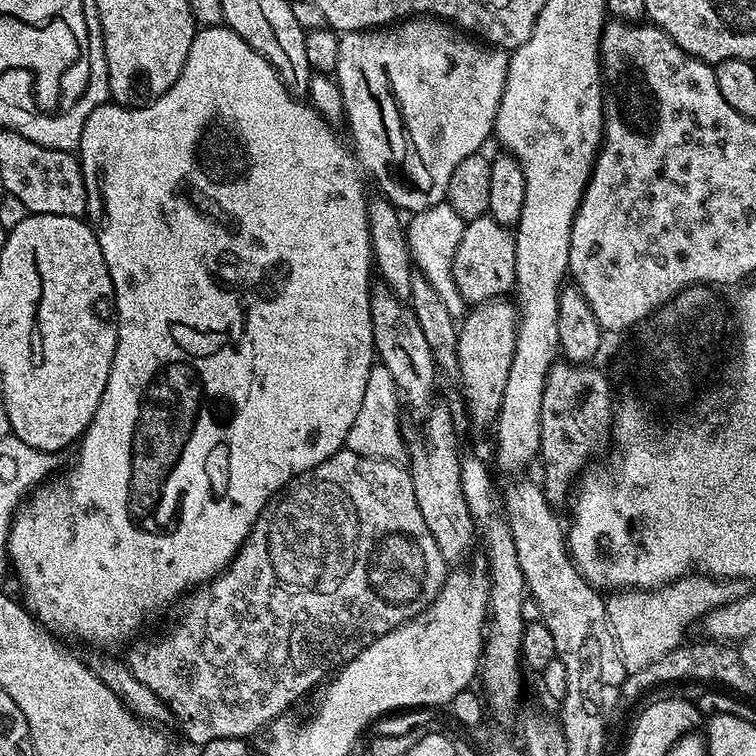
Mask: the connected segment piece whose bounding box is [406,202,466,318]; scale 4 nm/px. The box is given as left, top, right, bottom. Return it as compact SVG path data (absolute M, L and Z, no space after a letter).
M447 202L435 204L415 213L409 220L406 224L408 246L419 275L426 277L430 286L434 286L434 290L438 292L438 298L446 302L446 310L450 310L452 316L463 317L466 305L452 277L452 267L454 266L454 254L458 250L458 242L462 242L466 221L458 214L458 210L454 210Z

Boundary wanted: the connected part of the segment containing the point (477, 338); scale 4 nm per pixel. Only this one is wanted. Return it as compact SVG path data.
M497 298L477 304L463 317L458 328L458 366L460 367L459 387L464 387L464 404L468 407L468 416L484 428L495 425L500 414L502 394L506 394L506 378L510 378L510 364L514 362L516 350L516 326L518 323L518 308L511 299Z

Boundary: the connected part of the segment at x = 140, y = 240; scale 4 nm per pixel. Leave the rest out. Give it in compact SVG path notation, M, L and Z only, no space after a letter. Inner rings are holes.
M204 26L199 29L190 46L190 54L186 54L186 66L182 66L182 74L157 100L139 106L125 106L109 102L98 106L86 118L86 126L82 126L82 138L78 149L80 169L84 175L84 185L88 195L87 219L96 230L98 246L102 246L102 258L106 258L106 266L110 270L110 278L114 286L114 308L116 321L116 349L114 362L110 370L110 378L106 382L106 390L102 394L102 402L98 402L98 410L94 410L94 418L90 426L84 431L78 441L80 453L76 456L76 465L68 472L65 480L57 484L44 482L39 485L16 509L12 517L12 529L8 535L8 559L11 567L16 567L16 576L20 579L20 588L24 591L22 603L36 621L43 624L49 632L57 637L69 636L70 639L85 640L88 644L97 644L97 649L108 650L111 644L120 644L123 640L131 641L132 632L136 632L151 616L159 614L163 608L175 605L185 594L197 589L201 584L213 580L219 572L224 571L232 560L239 554L240 547L246 542L254 522L260 517L260 512L269 504L272 497L280 492L296 476L306 470L326 462L335 452L341 451L348 443L348 431L354 426L354 418L362 406L362 398L366 395L366 378L370 378L370 370L376 356L374 346L374 326L370 314L372 289L374 287L374 261L372 253L371 230L368 229L367 204L369 197L364 194L364 184L360 181L360 172L352 161L350 153L344 149L344 144L335 136L333 125L327 124L323 117L312 108L311 103L291 96L286 86L278 78L274 66L258 54L238 34L234 34L227 26Z

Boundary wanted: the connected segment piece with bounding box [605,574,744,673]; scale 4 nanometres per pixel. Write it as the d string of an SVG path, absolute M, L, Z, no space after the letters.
M702 574L684 576L658 589L625 589L607 597L607 618L620 648L625 671L637 672L685 641L686 630L710 610L737 600L744 588L737 581L722 581Z

